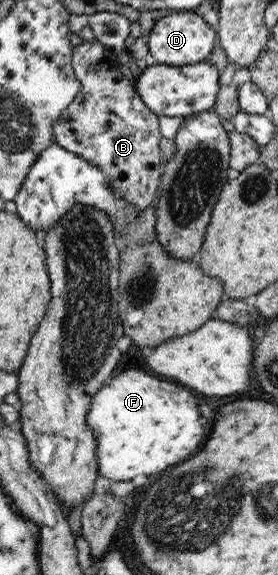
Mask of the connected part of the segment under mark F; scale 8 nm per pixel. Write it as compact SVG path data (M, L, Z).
M137 370L115 376L93 400L93 412L89 412L89 429L97 432L97 464L101 464L101 476L113 482L133 480L139 474L159 474L167 466L187 460L203 438L201 416L197 412L197 398L169 382L161 382L154 374Z

